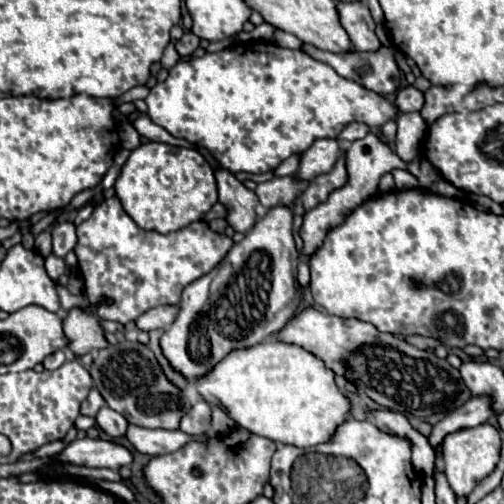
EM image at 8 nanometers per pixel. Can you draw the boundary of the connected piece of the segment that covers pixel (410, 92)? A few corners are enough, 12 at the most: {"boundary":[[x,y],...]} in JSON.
{"boundary":[[414,87],[400,89],[394,99],[398,117],[420,111],[424,99]]}

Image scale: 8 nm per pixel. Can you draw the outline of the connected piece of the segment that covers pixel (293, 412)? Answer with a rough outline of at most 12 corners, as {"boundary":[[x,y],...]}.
{"boundary":[[276,339],[196,389],[254,435],[330,443],[352,405],[334,371]]}

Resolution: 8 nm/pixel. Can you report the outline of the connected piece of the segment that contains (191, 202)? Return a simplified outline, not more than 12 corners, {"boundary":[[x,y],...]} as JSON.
{"boundary":[[148,141],[116,195],[138,227],[178,231],[218,203],[196,149]]}

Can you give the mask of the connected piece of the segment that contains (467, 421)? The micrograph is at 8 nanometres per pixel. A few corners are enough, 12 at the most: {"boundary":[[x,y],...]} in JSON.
{"boundary":[[476,395],[470,403],[436,423],[432,447],[450,431],[476,427],[494,415],[492,397]]}

